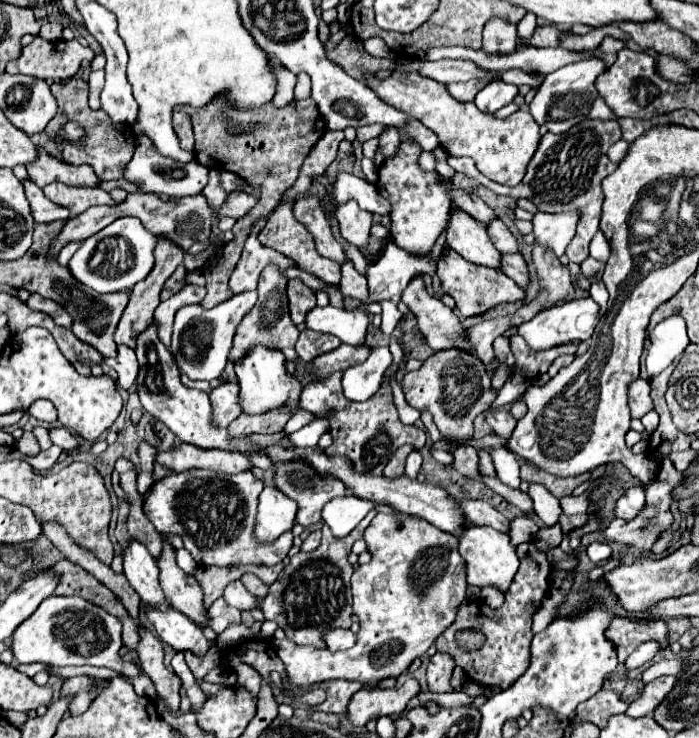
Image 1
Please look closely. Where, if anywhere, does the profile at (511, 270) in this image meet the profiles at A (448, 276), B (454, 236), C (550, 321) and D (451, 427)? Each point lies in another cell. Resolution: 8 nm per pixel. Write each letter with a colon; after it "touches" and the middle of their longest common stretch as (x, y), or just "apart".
A: touches (511, 279)
B: touches (501, 261)
C: apart
D: apart

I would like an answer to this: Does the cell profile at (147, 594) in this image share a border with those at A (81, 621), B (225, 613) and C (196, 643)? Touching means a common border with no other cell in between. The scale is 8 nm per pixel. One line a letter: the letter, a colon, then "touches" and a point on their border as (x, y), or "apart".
A: apart
B: apart
C: touches (156, 609)

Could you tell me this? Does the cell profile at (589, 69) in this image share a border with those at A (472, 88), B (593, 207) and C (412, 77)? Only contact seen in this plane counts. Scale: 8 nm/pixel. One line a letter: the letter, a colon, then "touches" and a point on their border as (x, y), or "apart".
A: apart
B: touches (571, 126)
C: touches (532, 117)

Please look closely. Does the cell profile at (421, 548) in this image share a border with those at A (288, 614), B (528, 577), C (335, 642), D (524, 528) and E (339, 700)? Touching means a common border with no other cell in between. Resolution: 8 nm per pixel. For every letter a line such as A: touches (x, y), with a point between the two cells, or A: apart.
A: touches (303, 645)
B: touches (451, 624)
C: touches (342, 649)
D: apart
E: touches (345, 679)

